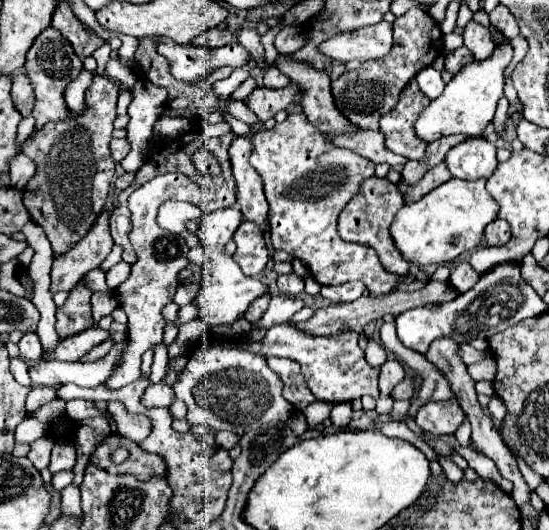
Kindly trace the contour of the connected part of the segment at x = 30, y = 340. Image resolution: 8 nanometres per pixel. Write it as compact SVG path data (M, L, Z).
M27 332L21 340L19 340L19 356L23 360L31 360L31 362L37 362L41 358L41 342L37 338L35 332Z

